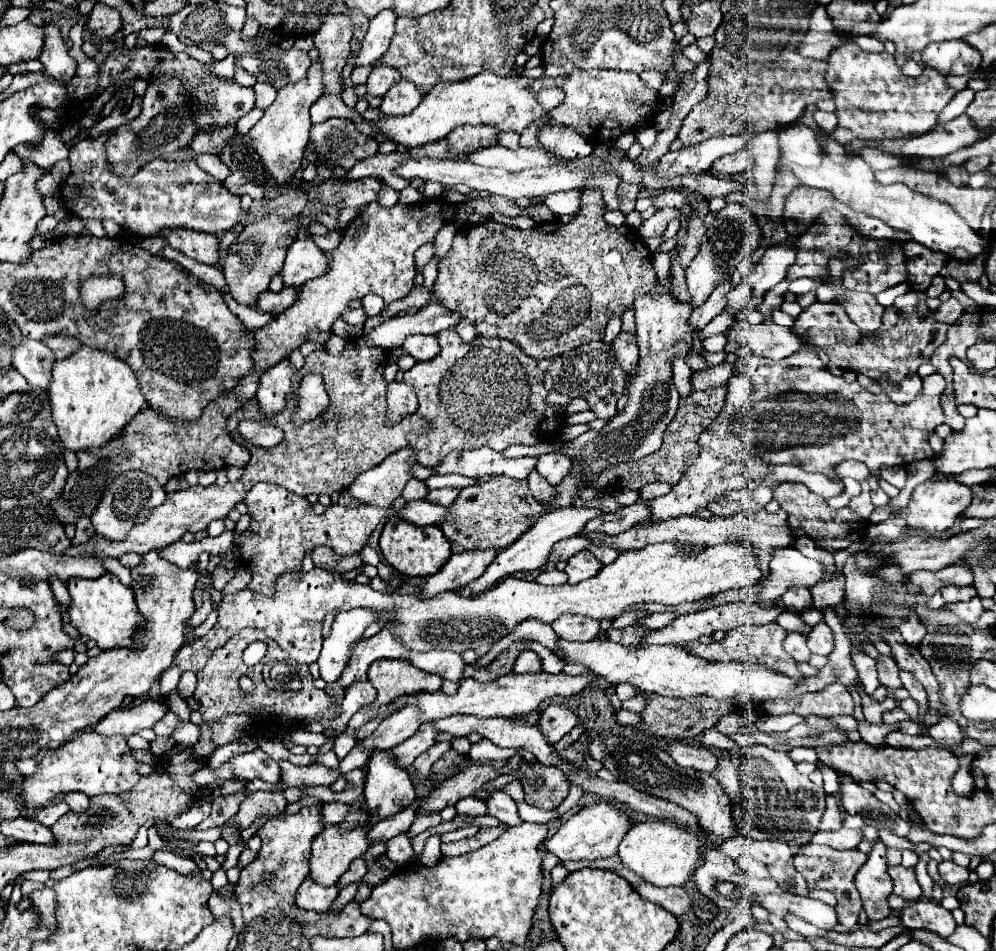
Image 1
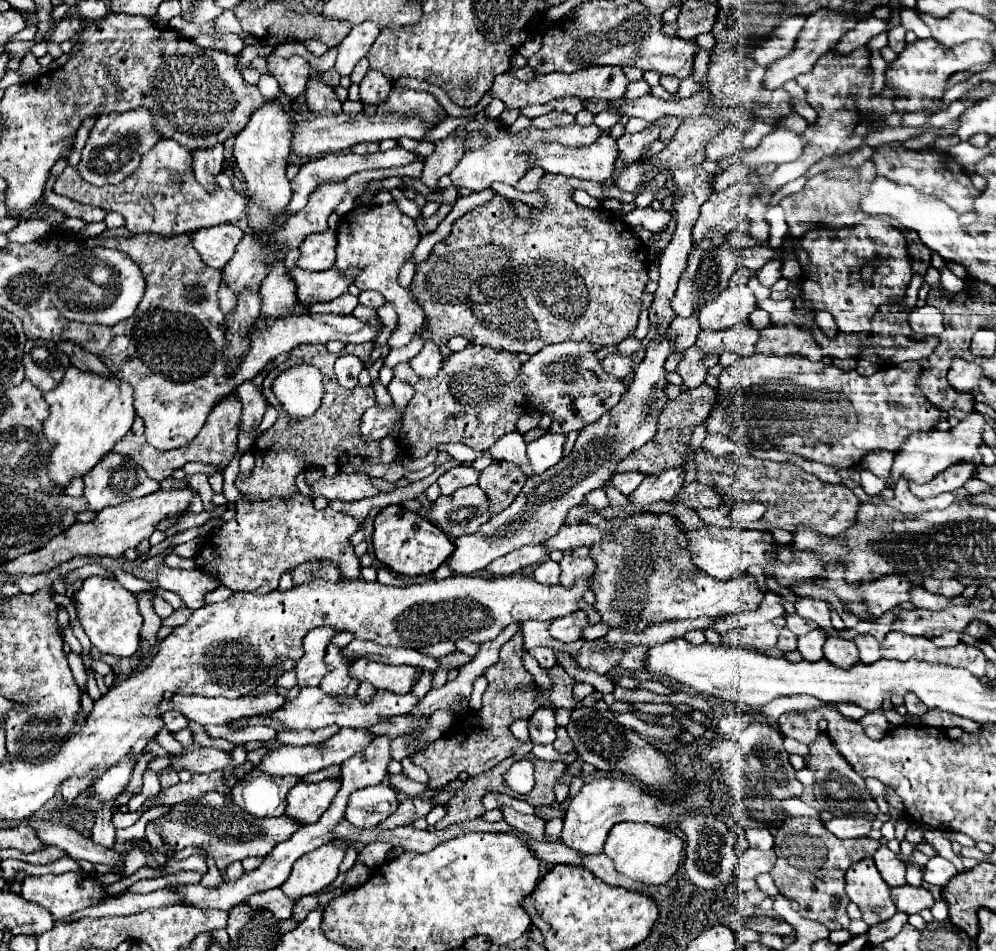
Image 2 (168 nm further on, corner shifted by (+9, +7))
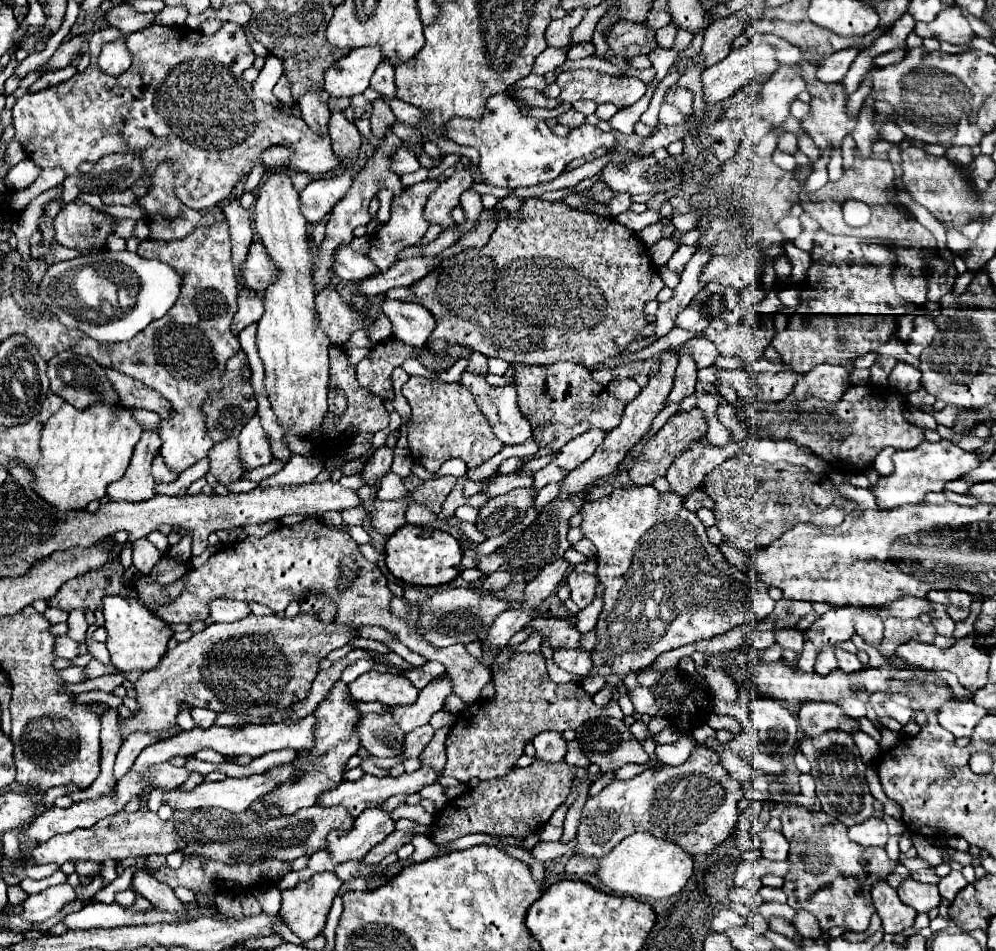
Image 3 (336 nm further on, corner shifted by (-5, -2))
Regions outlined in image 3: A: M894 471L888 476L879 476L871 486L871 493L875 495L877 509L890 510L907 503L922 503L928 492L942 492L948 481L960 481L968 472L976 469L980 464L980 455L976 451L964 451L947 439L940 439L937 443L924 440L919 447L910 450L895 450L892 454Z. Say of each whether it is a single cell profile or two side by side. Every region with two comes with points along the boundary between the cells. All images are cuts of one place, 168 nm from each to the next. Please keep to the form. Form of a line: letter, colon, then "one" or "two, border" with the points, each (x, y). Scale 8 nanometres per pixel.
A: one

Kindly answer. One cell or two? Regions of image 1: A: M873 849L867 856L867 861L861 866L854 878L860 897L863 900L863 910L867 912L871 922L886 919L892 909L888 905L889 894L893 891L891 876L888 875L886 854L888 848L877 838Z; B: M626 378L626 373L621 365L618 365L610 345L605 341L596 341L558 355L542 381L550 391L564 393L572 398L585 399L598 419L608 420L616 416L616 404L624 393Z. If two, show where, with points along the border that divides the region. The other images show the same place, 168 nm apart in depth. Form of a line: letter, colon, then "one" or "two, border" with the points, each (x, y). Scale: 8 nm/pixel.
A: one
B: one

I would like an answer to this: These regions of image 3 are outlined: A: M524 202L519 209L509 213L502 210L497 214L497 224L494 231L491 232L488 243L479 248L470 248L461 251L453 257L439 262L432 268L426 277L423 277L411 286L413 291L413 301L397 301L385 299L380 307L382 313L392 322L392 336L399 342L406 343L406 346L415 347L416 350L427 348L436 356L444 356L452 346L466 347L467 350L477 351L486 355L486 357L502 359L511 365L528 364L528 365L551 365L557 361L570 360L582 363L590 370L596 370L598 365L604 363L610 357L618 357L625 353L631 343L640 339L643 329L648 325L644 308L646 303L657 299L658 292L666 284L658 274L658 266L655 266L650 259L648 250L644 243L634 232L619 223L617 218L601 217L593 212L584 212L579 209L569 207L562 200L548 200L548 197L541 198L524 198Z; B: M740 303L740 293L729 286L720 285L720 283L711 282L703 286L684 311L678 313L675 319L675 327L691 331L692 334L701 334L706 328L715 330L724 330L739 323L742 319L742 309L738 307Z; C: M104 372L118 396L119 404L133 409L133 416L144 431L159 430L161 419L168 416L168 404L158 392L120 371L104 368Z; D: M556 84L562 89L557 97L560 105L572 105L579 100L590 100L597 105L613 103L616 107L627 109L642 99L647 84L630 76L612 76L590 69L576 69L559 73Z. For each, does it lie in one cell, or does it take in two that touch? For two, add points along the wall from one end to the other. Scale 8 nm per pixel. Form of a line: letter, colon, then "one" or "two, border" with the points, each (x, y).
A: two, border (413, 300), (421, 304), (434, 320), (434, 327), (425, 342), (426, 347)
B: one
C: two, border (133, 409), (153, 410), (161, 418)
D: one

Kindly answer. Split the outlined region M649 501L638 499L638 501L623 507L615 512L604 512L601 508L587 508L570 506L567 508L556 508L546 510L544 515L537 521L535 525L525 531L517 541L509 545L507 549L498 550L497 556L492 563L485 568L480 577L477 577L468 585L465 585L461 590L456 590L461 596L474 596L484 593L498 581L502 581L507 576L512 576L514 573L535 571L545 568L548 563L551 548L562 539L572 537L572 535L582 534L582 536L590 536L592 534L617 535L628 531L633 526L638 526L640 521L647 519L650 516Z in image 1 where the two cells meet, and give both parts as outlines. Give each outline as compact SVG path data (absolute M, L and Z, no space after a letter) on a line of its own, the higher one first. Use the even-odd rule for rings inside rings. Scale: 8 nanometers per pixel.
M638 499L638 501L623 507L615 512L604 512L601 516L590 519L583 530L582 536L590 536L592 534L617 535L628 531L633 526L638 526L640 521L650 516L649 501Z
M570 506L567 508L556 508L553 510L546 510L544 515L537 521L535 525L525 531L517 541L514 541L512 545L509 545L507 549L498 550L497 556L493 559L492 563L485 568L480 577L477 577L468 585L465 585L461 590L456 590L457 594L461 596L474 596L484 593L486 589L489 589L493 585L496 585L498 581L502 581L507 576L512 576L514 573L535 571L545 568L548 563L551 548L562 539L572 537L572 535L581 534L583 526L604 513L601 508L587 508Z

